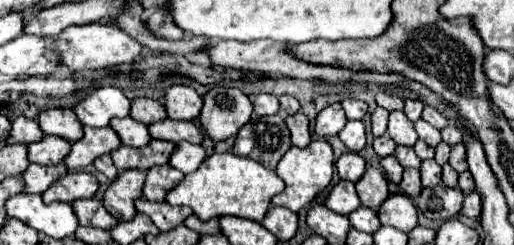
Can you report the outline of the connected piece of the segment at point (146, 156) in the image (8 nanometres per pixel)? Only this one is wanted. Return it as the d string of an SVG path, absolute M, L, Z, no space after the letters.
M152 139L150 145L146 145L142 149L132 149L132 147L122 145L122 149L112 151L112 159L114 159L114 165L120 173L126 169L148 171L156 165L166 165L174 147L176 147L174 143Z

